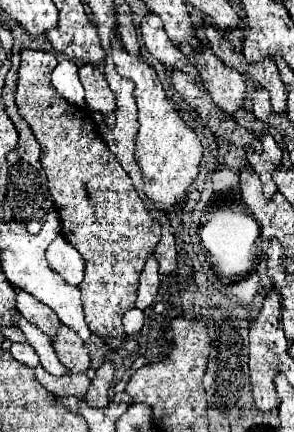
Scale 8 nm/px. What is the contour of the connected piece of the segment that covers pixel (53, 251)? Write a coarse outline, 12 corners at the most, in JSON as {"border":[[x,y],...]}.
{"border":[[59,235],[47,261],[67,283],[83,281],[83,257]]}

